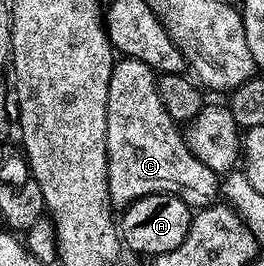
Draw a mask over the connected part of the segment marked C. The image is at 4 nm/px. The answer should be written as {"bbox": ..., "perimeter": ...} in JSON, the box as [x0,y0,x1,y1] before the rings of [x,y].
{"bbox":[106,57,222,208],"perimeter":[[[121,57],[113,65],[106,92],[106,156],[108,157],[108,199],[113,207],[129,206],[134,200],[151,194],[173,194],[193,208],[210,206],[217,201],[222,184],[218,174],[204,166],[188,147],[181,127],[166,112],[158,92],[157,71],[137,58]]]}

